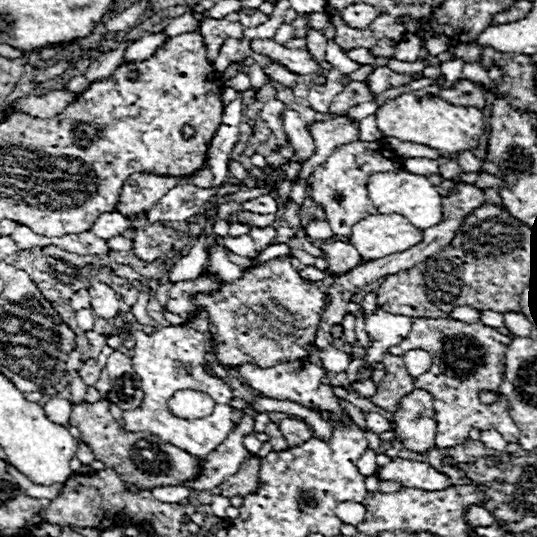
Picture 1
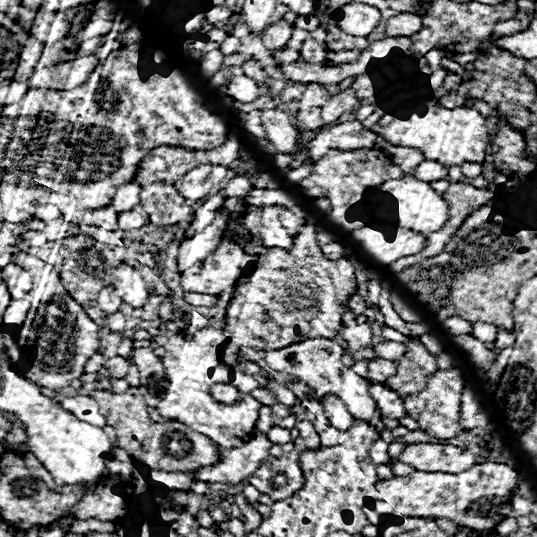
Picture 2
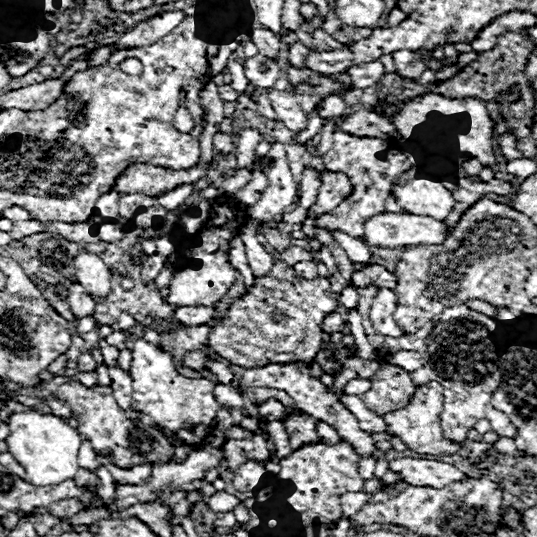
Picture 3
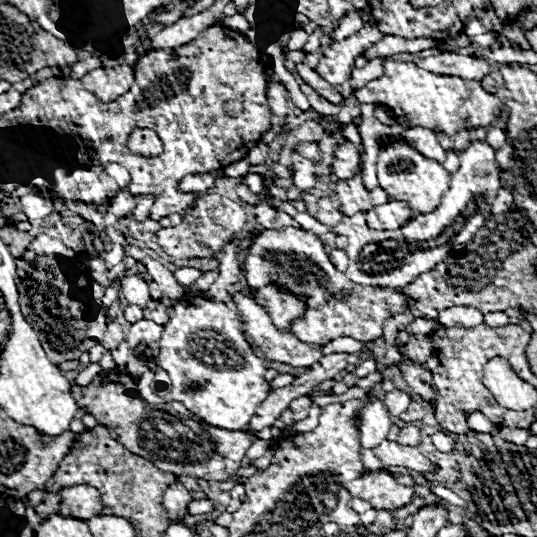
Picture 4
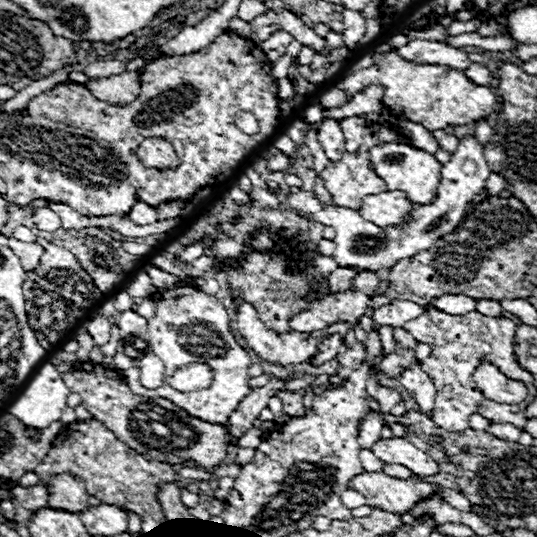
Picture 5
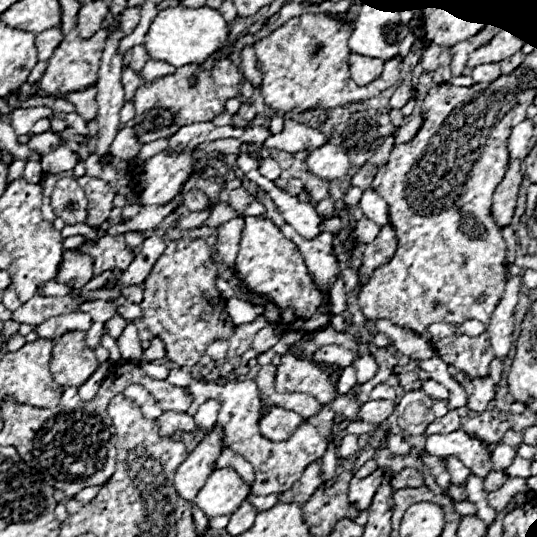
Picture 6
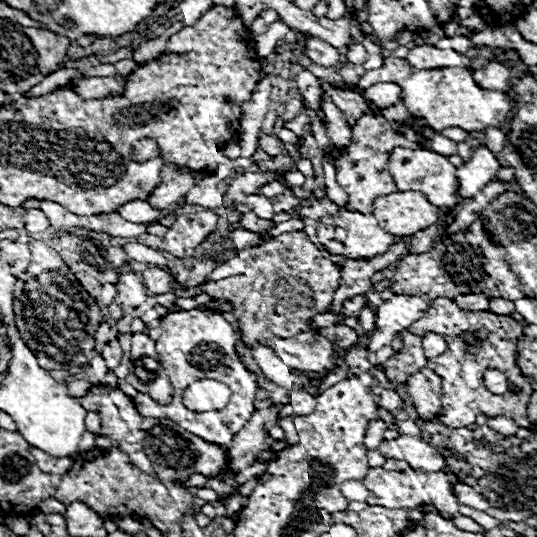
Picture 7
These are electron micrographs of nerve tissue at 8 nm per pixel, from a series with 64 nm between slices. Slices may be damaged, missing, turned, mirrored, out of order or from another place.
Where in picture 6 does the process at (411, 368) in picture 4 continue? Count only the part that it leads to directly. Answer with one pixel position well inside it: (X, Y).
(24, 375)

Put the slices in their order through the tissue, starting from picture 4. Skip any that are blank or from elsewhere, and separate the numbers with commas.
4, 5, 7, 1, 2, 3, 6

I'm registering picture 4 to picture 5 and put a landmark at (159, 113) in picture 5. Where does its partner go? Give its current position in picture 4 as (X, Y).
(148, 102)

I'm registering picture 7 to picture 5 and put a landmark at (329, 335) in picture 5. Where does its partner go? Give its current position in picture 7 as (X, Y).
(337, 334)

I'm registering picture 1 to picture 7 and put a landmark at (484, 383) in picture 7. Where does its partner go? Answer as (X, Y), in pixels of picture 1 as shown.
(473, 398)

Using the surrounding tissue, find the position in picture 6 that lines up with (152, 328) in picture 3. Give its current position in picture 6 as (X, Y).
(244, 188)

